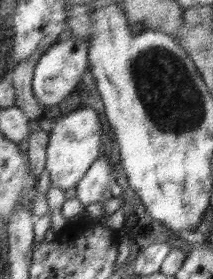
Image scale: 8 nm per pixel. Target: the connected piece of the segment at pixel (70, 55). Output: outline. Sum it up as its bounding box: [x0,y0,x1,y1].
[32,35,88,105]

